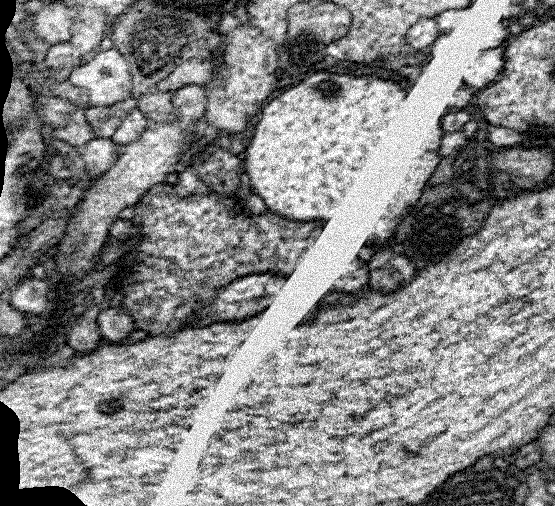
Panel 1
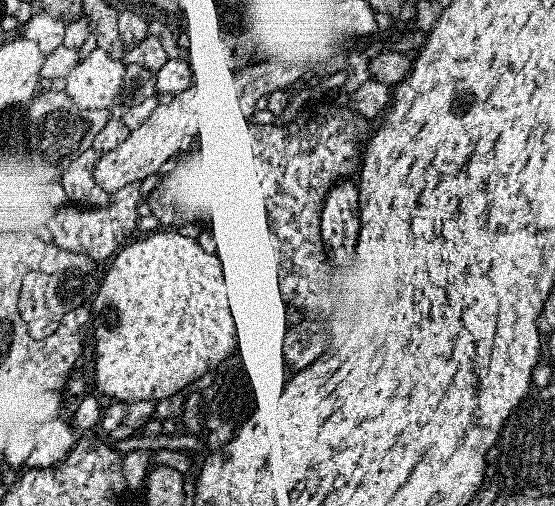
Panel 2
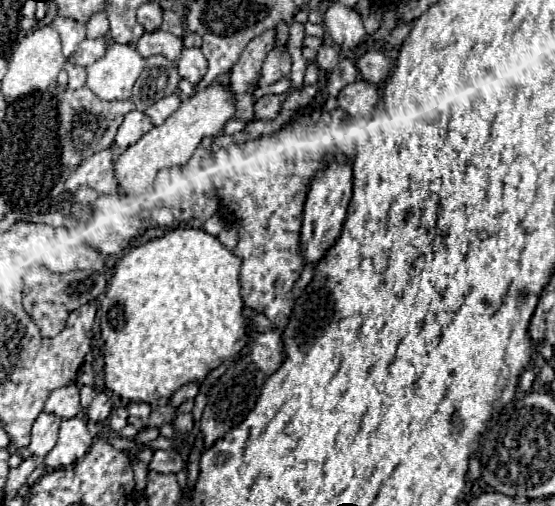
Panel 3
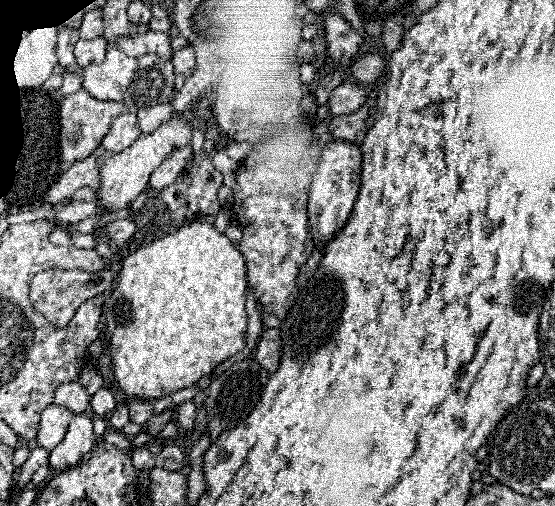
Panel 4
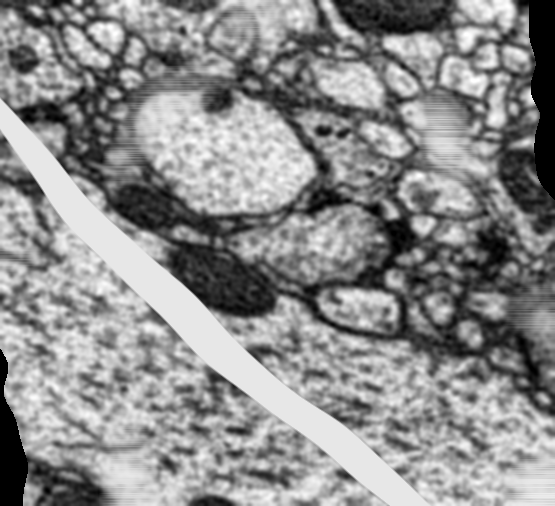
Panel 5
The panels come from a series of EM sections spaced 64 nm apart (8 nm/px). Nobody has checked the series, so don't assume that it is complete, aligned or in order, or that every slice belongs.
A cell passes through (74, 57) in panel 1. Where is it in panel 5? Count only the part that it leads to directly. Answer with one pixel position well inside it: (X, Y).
(518, 61)

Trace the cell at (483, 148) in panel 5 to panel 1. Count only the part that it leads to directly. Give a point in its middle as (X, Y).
(101, 153)

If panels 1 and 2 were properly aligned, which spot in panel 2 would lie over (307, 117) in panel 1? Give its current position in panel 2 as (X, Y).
(136, 297)

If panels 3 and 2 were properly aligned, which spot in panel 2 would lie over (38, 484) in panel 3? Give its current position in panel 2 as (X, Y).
(15, 486)

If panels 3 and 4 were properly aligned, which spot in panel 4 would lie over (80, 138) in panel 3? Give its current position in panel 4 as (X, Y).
(74, 141)

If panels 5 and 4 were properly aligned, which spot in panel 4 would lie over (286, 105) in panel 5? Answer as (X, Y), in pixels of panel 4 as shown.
(133, 246)

